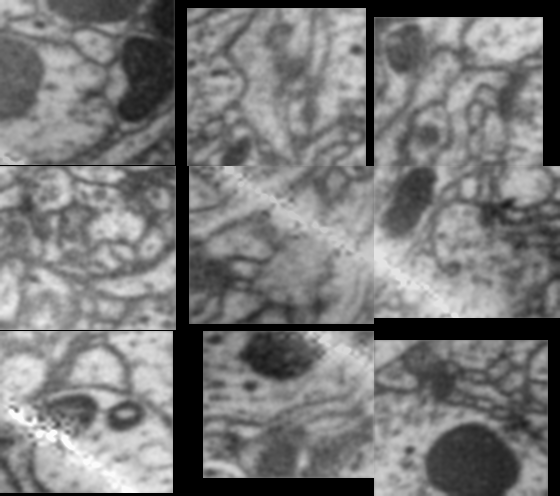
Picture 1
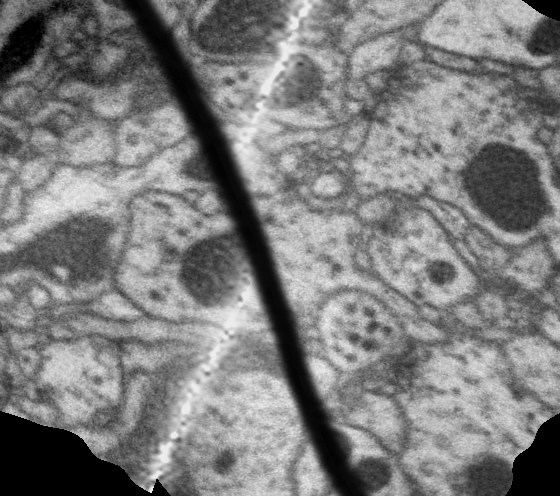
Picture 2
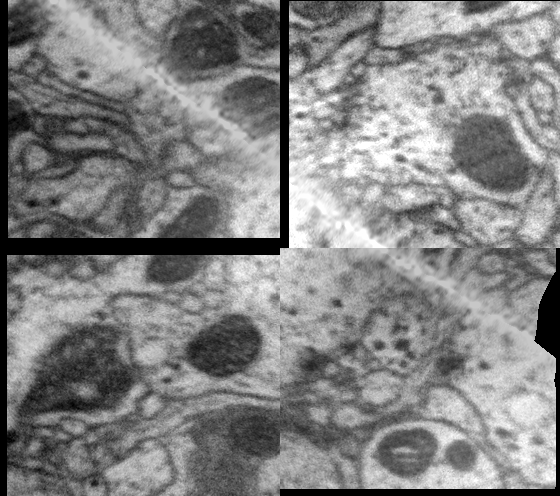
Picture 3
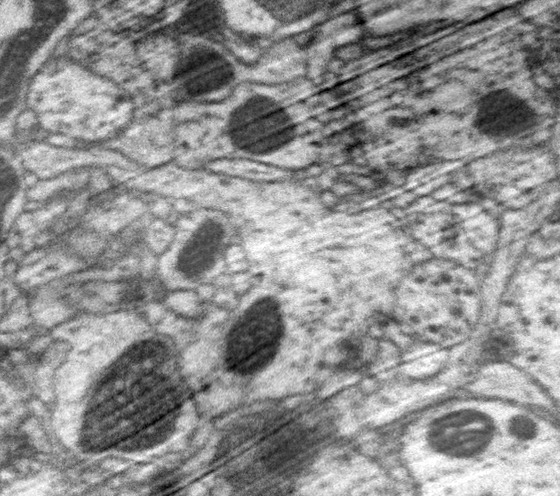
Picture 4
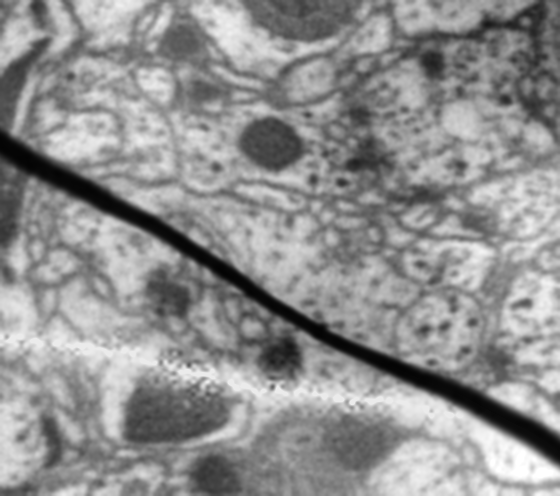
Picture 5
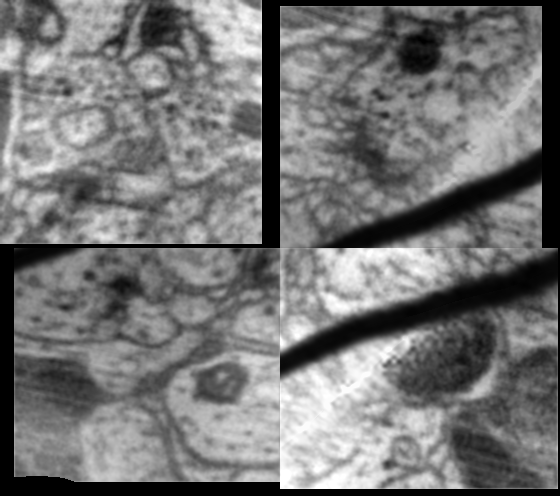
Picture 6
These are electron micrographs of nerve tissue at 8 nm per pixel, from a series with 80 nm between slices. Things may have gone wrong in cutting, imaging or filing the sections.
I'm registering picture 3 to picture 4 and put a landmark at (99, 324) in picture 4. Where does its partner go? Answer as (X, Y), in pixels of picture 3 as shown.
(55, 290)

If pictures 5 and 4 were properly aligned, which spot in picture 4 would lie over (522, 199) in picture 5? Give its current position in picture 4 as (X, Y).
(510, 167)

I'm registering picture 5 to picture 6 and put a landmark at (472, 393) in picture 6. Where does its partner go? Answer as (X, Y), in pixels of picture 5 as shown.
(215, 434)

